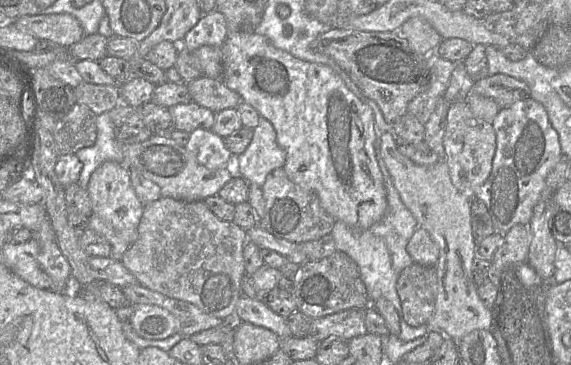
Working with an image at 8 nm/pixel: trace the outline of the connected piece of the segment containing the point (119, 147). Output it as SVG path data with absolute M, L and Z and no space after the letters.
M108 112L97 116L97 139L93 146L83 148L75 153L83 167L78 184L87 189L94 170L106 161L124 164L123 145L115 136L114 124Z

